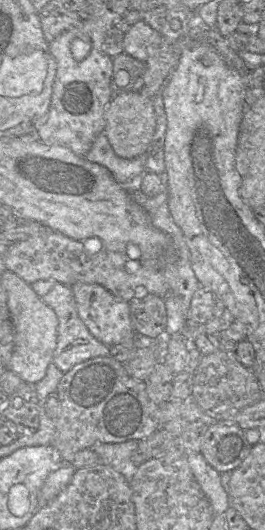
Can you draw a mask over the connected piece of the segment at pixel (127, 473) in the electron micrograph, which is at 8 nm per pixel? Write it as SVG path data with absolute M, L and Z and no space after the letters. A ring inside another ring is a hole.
M129 440L120 443L98 442L90 447L90 449L98 454L102 463L111 466L130 482L138 467L132 461L132 453L137 449L138 443L138 440Z

